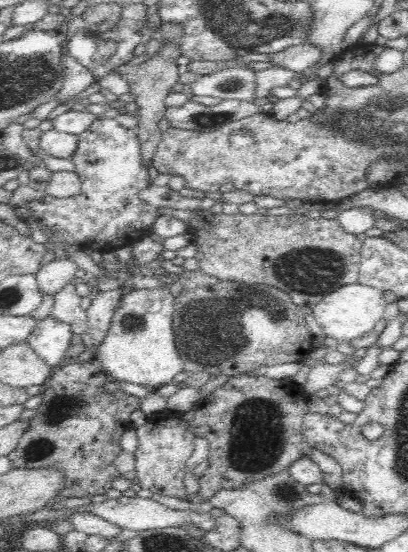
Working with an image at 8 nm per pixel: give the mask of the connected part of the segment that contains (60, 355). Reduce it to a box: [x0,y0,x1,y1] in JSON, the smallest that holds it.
[26,316,72,367]

